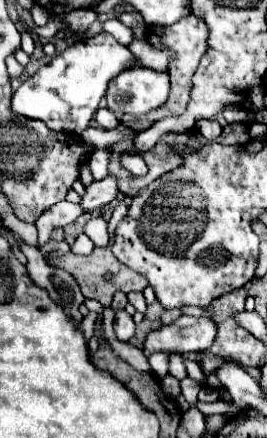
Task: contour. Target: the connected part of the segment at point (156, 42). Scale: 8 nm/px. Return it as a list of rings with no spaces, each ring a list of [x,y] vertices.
[[[188,16],[168,28],[160,28],[160,26],[150,26],[148,28],[148,42],[154,46],[154,48],[170,48],[176,52],[176,58],[170,62],[170,82],[172,82],[172,88],[170,88],[170,96],[168,96],[168,102],[150,112],[150,114],[144,114],[144,116],[122,116],[122,122],[134,130],[144,130],[144,128],[150,128],[156,120],[164,118],[164,116],[180,116],[186,112],[188,108],[188,100],[190,100],[190,92],[192,92],[192,76],[200,64],[200,58],[204,56],[206,48],[208,48],[208,26],[204,24],[204,20],[198,20],[198,16]]]

